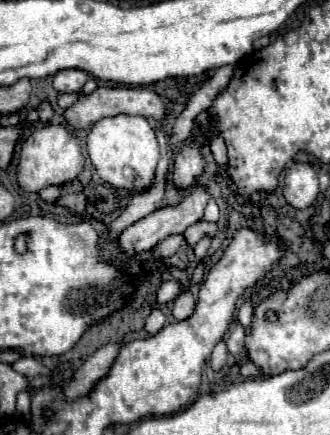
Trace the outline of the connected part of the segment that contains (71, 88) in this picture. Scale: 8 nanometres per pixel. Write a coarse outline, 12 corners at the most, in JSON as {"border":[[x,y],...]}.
{"border":[[82,69],[54,75],[60,93],[82,91],[90,75]]}

